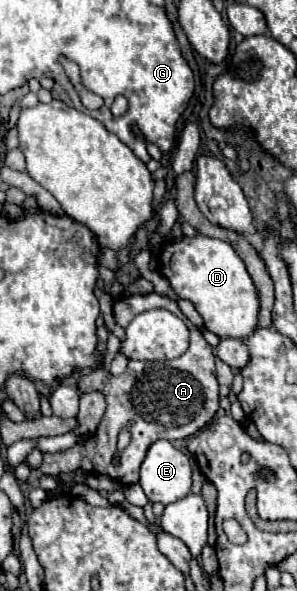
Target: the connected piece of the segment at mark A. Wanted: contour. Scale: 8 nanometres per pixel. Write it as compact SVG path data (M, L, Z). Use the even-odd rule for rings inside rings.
M154 292L148 296L120 298L120 300L114 300L114 320L120 326L128 326L132 318L136 318L144 310L154 310L154 308L166 308L186 322L190 330L190 348L180 358L170 360L170 362L132 362L130 360L128 368L118 378L108 376L104 368L96 368L88 376L82 376L78 382L82 392L92 392L94 380L106 380L100 386L108 402L102 422L98 424L98 430L94 432L94 436L86 438L72 450L66 450L60 454L44 454L40 472L56 476L56 474L74 472L82 468L86 472L106 474L120 484L122 482L134 484L138 482L138 472L140 472L142 460L146 458L146 450L150 448L150 444L154 444L154 440L170 440L170 442L184 440L188 436L194 436L214 418L218 410L218 380L214 372L214 354L212 354L210 344L204 340L202 332L182 314L176 302ZM128 422L134 422L130 446L124 452L120 452L118 462L114 462L116 436L120 428Z

